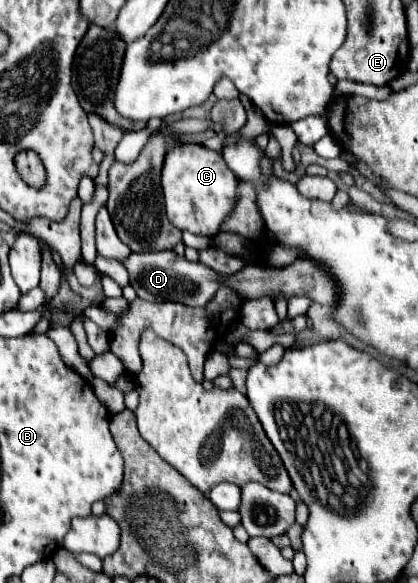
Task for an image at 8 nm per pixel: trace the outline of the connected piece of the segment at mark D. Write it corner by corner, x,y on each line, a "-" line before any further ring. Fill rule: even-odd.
151,251
151,253
131,253
123,263
131,275
131,285
137,295
151,303
175,301
189,307
207,307
223,283
223,277
203,263
191,263
175,251

